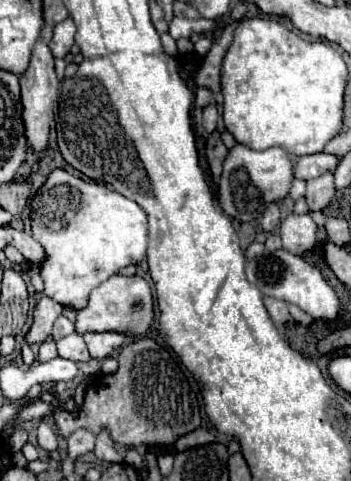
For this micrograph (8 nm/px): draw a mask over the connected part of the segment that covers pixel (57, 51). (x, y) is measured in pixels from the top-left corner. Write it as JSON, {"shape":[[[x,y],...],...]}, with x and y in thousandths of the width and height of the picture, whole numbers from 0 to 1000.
{"shape":[[[202,37],[179,42],[174,50],[157,54],[151,62],[151,79],[140,87],[145,112],[157,121],[185,121],[197,112],[197,100],[208,96],[208,71],[214,71],[214,50]]]}

